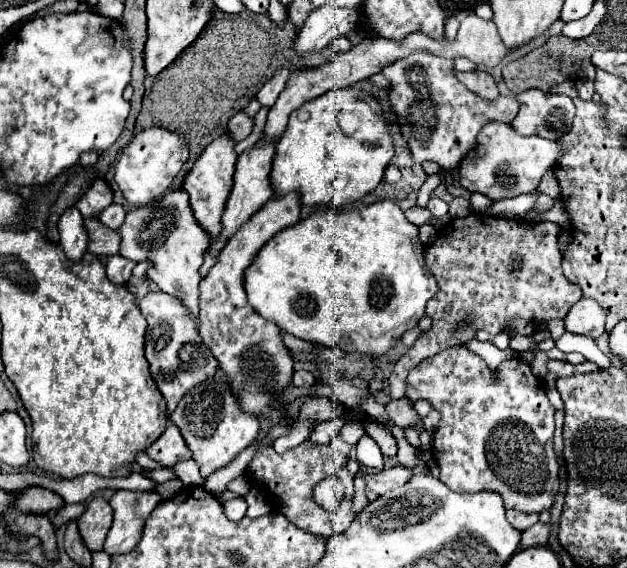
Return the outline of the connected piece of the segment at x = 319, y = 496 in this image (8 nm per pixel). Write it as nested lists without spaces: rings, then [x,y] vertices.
[[[327,477],[319,481],[313,489],[314,501],[321,505],[323,511],[337,511],[343,497],[345,497],[345,487],[339,477]]]

